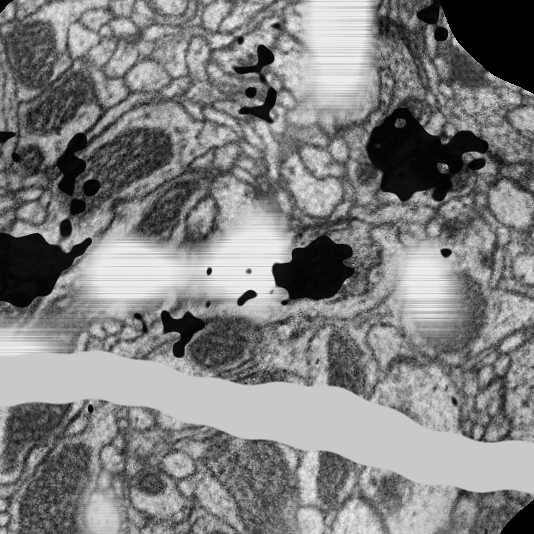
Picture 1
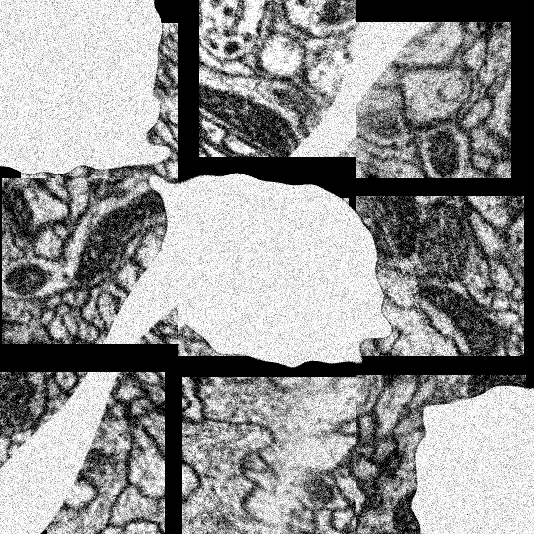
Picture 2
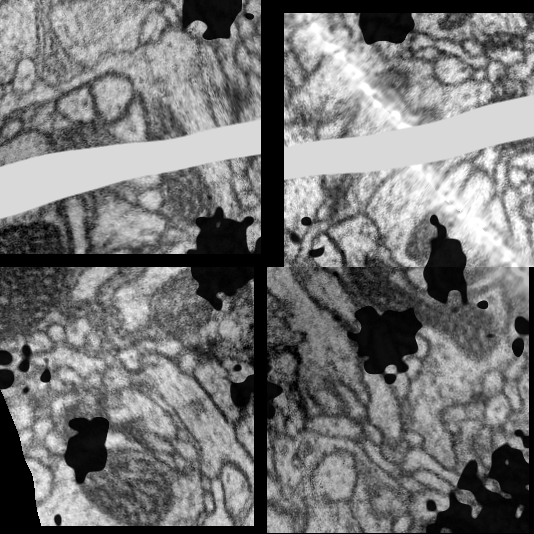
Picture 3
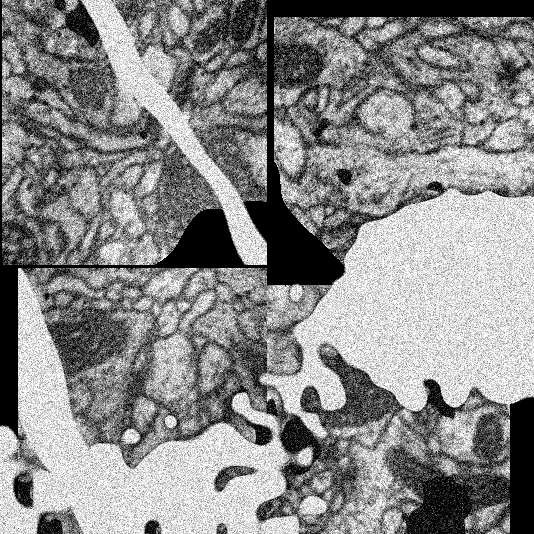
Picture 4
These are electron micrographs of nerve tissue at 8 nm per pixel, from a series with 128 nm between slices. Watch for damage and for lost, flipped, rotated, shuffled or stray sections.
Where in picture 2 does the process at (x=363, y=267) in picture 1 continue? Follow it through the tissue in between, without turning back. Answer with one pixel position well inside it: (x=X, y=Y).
(x=377, y=218)

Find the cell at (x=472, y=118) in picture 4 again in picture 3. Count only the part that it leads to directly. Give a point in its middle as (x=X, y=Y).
(x=295, y=422)

